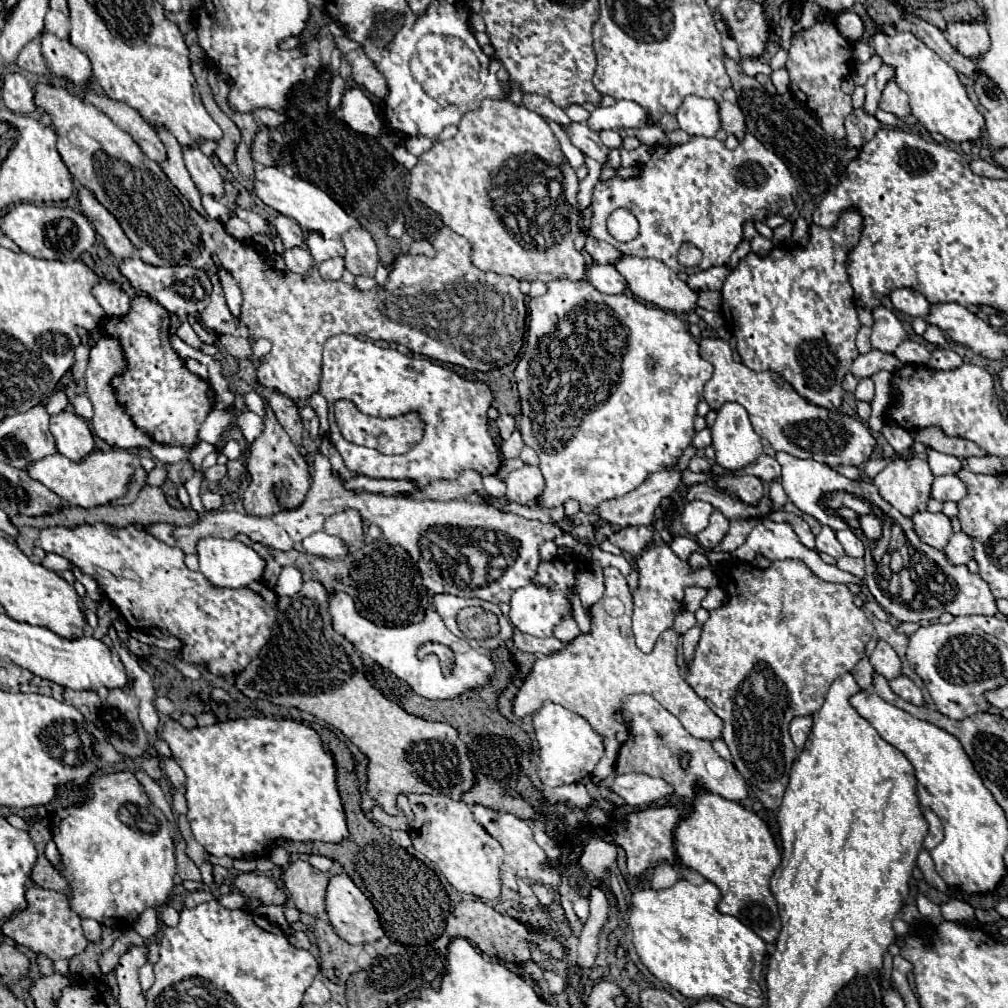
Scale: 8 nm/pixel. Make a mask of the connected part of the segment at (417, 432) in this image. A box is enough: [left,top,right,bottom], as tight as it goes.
[335,399,423,454]

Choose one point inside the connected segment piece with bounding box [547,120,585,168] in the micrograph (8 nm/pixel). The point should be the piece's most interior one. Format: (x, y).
(576, 159)

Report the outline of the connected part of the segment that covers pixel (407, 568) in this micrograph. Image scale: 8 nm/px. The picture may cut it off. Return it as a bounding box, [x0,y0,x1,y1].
[237,534,429,626]

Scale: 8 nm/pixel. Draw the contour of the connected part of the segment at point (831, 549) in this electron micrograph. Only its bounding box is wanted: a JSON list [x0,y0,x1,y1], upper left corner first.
[817,526,845,560]

